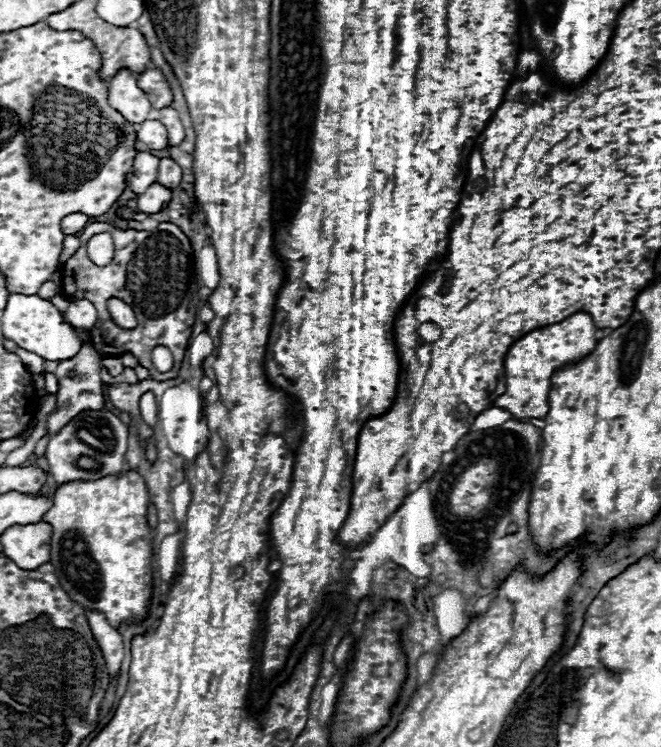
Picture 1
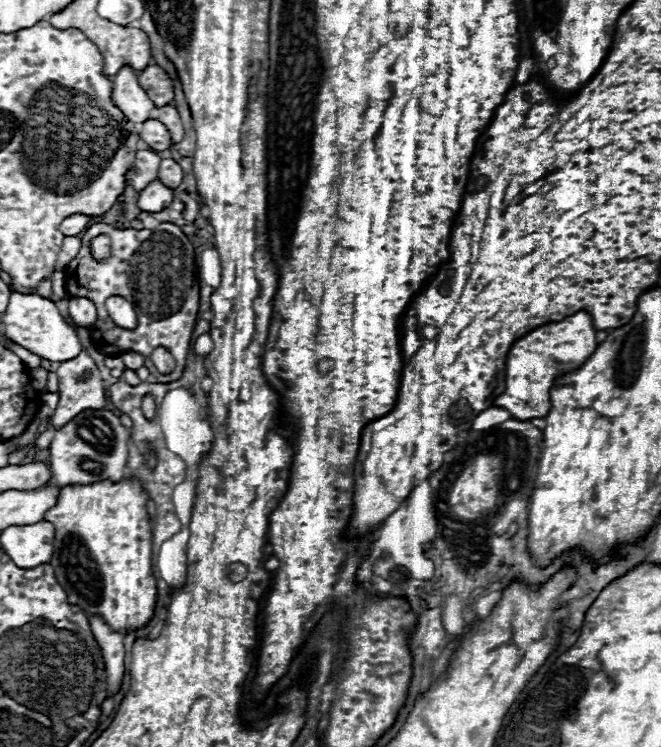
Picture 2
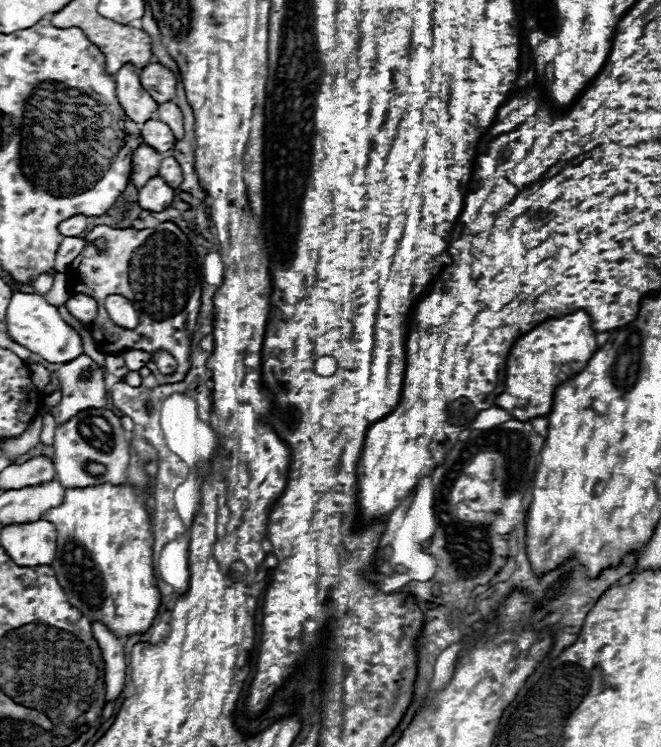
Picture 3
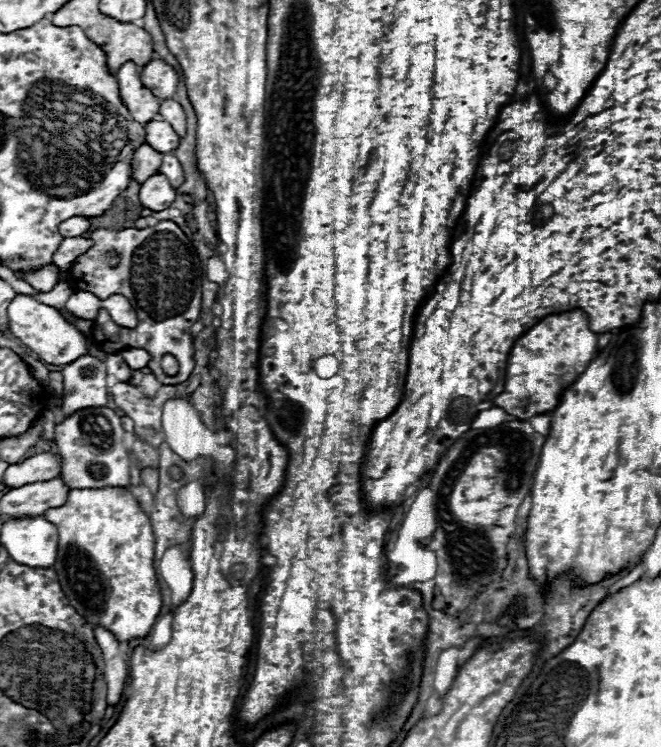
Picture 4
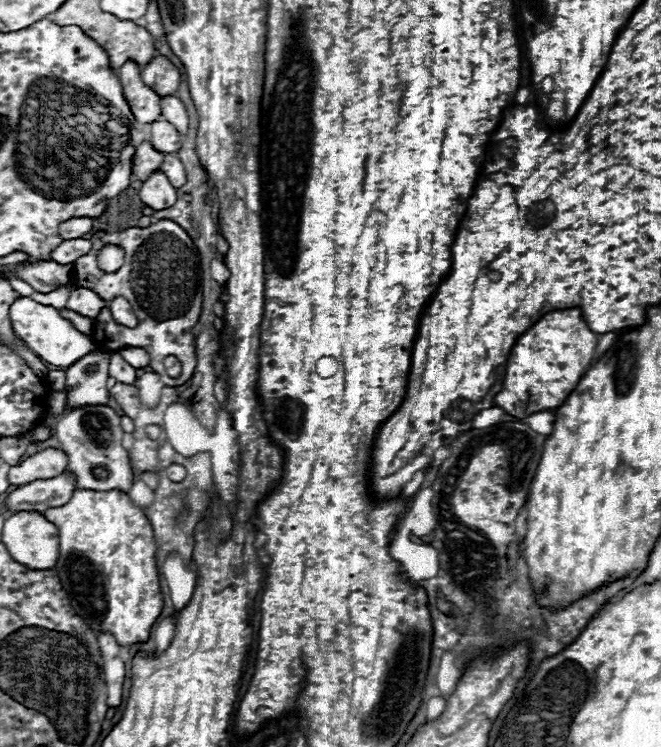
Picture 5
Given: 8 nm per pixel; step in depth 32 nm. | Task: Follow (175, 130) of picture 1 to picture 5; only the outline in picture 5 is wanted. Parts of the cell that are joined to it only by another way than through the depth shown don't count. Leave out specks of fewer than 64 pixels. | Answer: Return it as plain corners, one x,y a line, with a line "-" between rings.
164,96
162,98
162,118
176,126
180,134
188,132
188,112
184,102
178,96

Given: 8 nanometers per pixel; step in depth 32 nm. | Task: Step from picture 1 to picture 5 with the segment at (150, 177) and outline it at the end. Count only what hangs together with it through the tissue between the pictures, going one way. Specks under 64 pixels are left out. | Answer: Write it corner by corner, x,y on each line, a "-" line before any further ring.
142,142
134,154
132,162
132,172
138,180
146,180
154,170
160,168
162,164
162,152
158,152
150,142

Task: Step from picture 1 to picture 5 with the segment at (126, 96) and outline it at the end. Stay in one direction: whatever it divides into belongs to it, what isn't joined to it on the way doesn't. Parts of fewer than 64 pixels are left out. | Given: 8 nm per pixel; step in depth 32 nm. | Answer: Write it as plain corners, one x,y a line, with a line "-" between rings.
128,60
124,66
118,68
118,78
134,118
138,118
138,122
142,124
148,124
158,120
162,108
160,108
160,96
142,82
140,70
142,68
134,60

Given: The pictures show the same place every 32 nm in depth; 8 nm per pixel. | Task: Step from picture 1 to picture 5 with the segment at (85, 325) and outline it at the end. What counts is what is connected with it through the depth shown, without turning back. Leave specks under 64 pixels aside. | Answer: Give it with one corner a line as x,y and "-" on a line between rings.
72,286
66,308
94,320
94,318
100,314
100,310
104,308
104,300
102,300
96,292
92,292
92,290
88,290
88,288

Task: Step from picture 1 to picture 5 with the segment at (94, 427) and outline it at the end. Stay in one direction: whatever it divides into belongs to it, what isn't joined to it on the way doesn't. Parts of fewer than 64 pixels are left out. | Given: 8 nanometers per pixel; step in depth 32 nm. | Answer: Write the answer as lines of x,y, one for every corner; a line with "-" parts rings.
80,406
66,412
56,424
56,436
70,458
68,468
78,478
80,490
120,490
128,492
134,484
128,452
122,446
120,416
108,406

